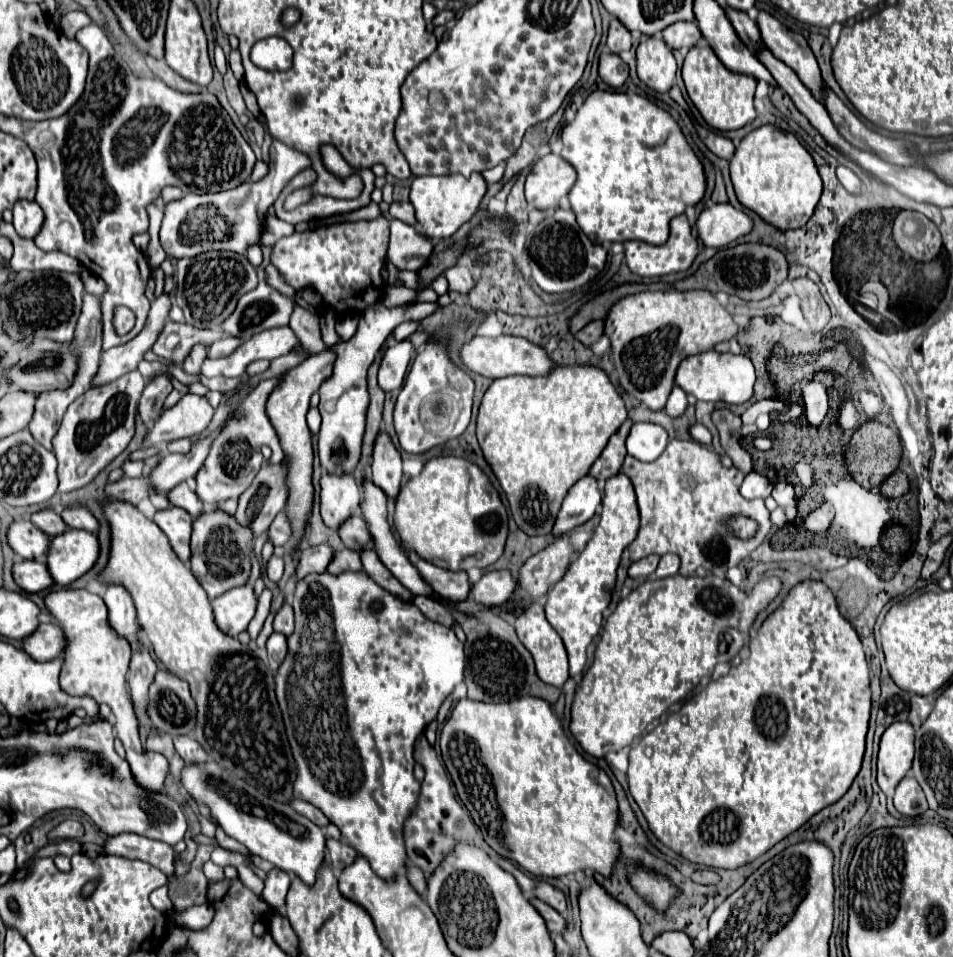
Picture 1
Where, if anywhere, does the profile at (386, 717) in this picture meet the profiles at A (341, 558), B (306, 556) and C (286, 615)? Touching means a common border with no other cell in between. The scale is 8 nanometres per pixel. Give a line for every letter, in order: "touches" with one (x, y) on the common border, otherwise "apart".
A: touches (343, 572)
B: touches (310, 574)
C: touches (294, 618)

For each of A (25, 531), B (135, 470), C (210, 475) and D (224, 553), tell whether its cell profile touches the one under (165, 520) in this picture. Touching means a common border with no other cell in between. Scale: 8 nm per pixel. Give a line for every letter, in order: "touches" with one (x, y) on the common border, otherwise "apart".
A: apart
B: apart
C: apart
D: touches (190, 541)

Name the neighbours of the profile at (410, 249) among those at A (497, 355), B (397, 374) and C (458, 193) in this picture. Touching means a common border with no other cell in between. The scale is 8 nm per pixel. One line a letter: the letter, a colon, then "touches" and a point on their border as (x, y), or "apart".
A: apart
B: apart
C: touches (426, 237)

